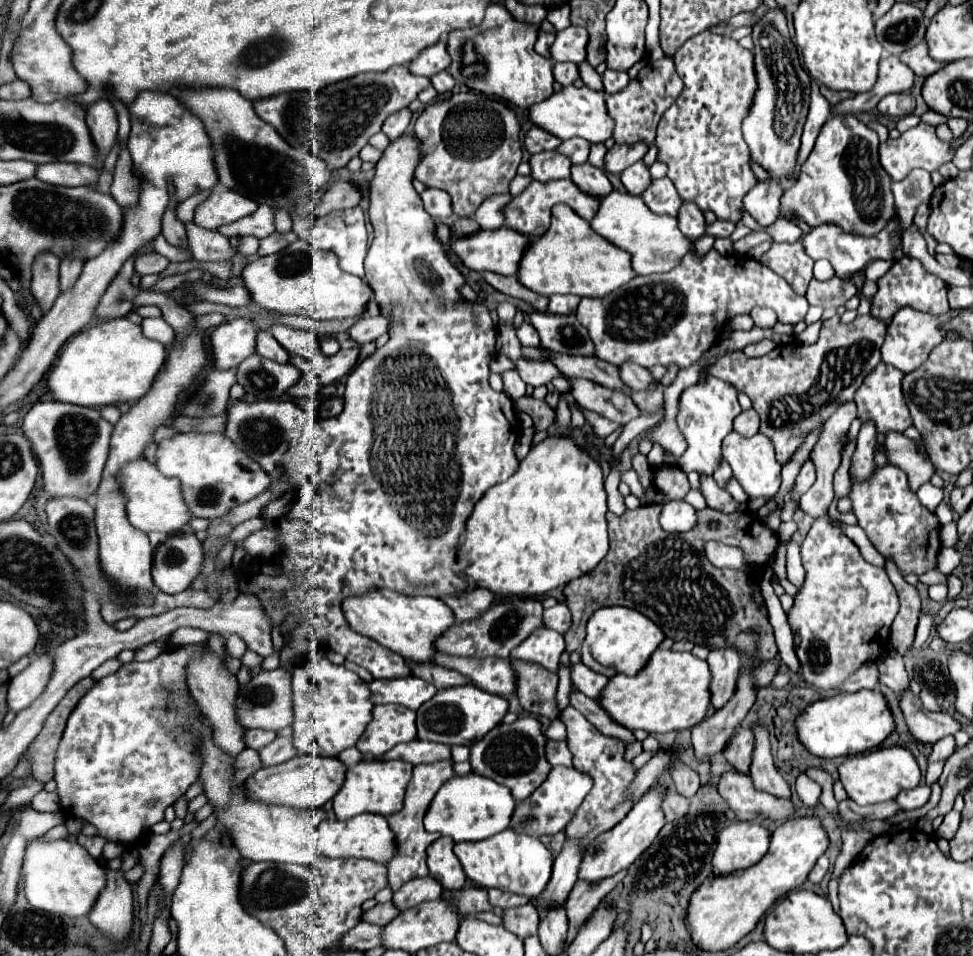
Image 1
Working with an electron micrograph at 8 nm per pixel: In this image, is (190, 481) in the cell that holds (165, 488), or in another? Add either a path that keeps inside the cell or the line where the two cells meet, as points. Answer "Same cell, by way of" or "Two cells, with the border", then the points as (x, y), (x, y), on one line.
Two cells, with the border (155, 463), (157, 469), (165, 477), (179, 479), (183, 499), (187, 503), (192, 517)

